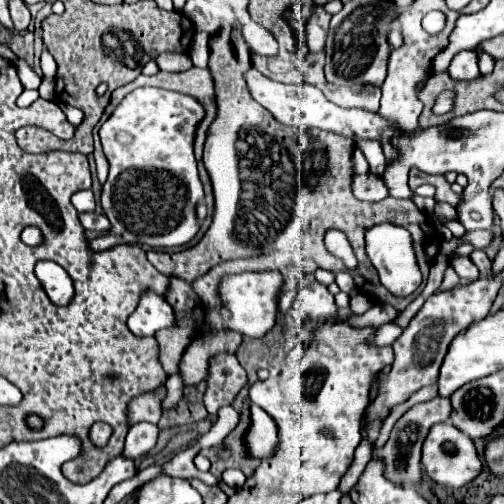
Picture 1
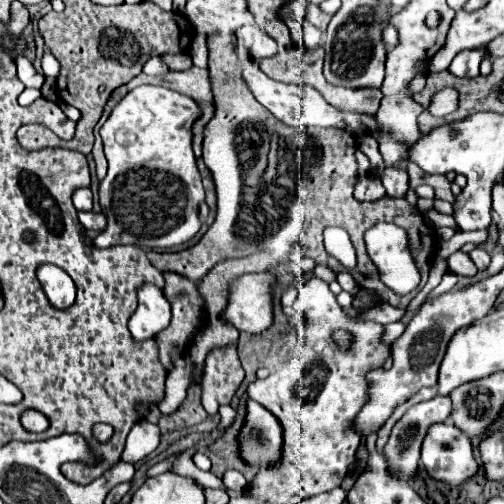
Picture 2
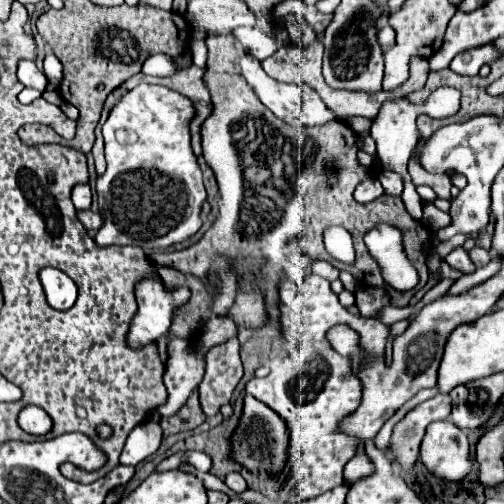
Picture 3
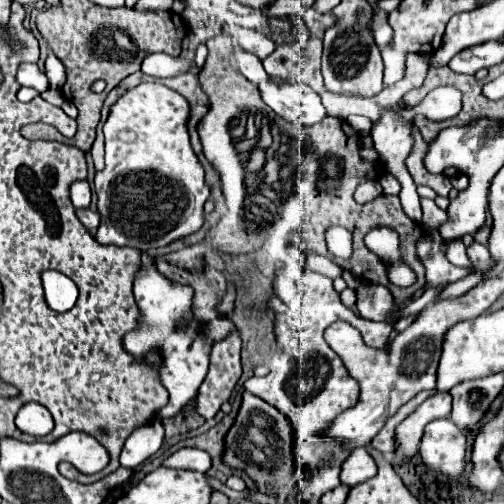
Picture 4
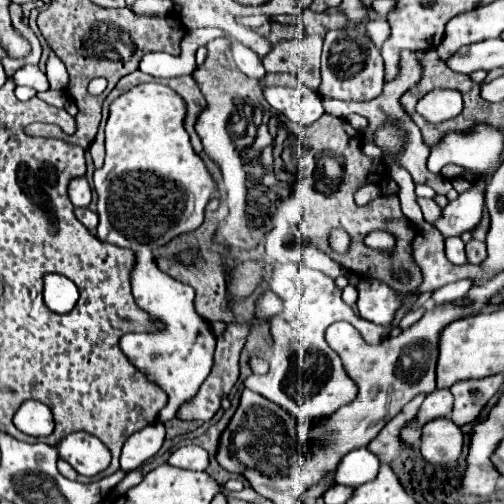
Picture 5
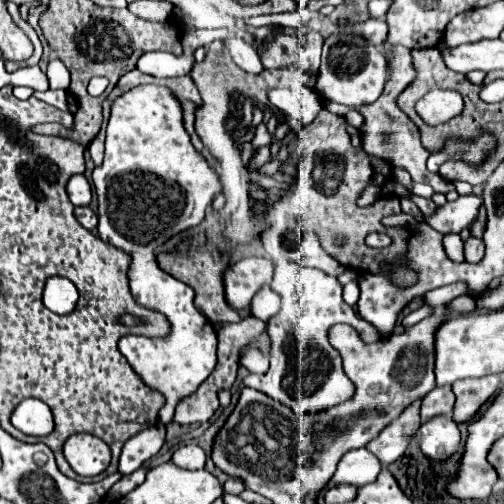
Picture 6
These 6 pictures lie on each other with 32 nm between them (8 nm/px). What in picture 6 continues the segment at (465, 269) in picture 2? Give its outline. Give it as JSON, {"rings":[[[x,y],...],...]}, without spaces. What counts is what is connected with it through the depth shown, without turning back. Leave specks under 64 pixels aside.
{"rings":[[[448,234],[444,236],[444,250],[448,254],[448,258],[462,262],[464,254],[462,254],[462,238],[458,234]]]}

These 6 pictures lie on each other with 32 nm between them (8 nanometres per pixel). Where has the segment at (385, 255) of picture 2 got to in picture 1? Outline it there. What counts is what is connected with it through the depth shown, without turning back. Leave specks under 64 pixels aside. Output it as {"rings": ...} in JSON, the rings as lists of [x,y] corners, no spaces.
{"rings":[[[376,224],[372,229],[366,231],[365,241],[366,254],[368,254],[370,262],[374,264],[374,268],[378,270],[380,282],[394,296],[408,296],[420,286],[422,274],[420,274],[420,268],[416,264],[412,238],[410,238],[410,234],[404,228],[394,226],[394,224]]]}

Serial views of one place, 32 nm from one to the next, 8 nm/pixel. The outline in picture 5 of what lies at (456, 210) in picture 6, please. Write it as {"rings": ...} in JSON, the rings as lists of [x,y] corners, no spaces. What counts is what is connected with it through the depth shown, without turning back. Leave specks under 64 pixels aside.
{"rings":[[[484,180],[476,182],[472,190],[458,196],[454,202],[442,210],[442,216],[434,222],[434,228],[442,232],[442,236],[460,236],[466,230],[472,230],[482,216],[484,208]]]}

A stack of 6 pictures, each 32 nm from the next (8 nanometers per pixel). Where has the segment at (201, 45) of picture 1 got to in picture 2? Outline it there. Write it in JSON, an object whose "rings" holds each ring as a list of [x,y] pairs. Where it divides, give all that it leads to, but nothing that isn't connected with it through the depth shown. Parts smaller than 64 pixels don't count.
{"rings":[[[196,36],[190,44],[190,56],[194,60],[194,66],[206,68],[206,58],[208,58],[208,50],[206,50],[206,36]]]}

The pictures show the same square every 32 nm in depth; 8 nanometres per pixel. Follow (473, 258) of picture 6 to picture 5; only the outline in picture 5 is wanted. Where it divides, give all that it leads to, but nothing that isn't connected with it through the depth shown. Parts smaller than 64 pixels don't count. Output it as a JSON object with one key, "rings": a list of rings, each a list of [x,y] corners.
{"rings":[[[470,240],[466,244],[466,258],[470,264],[482,264],[486,258],[486,244],[480,240]]]}

